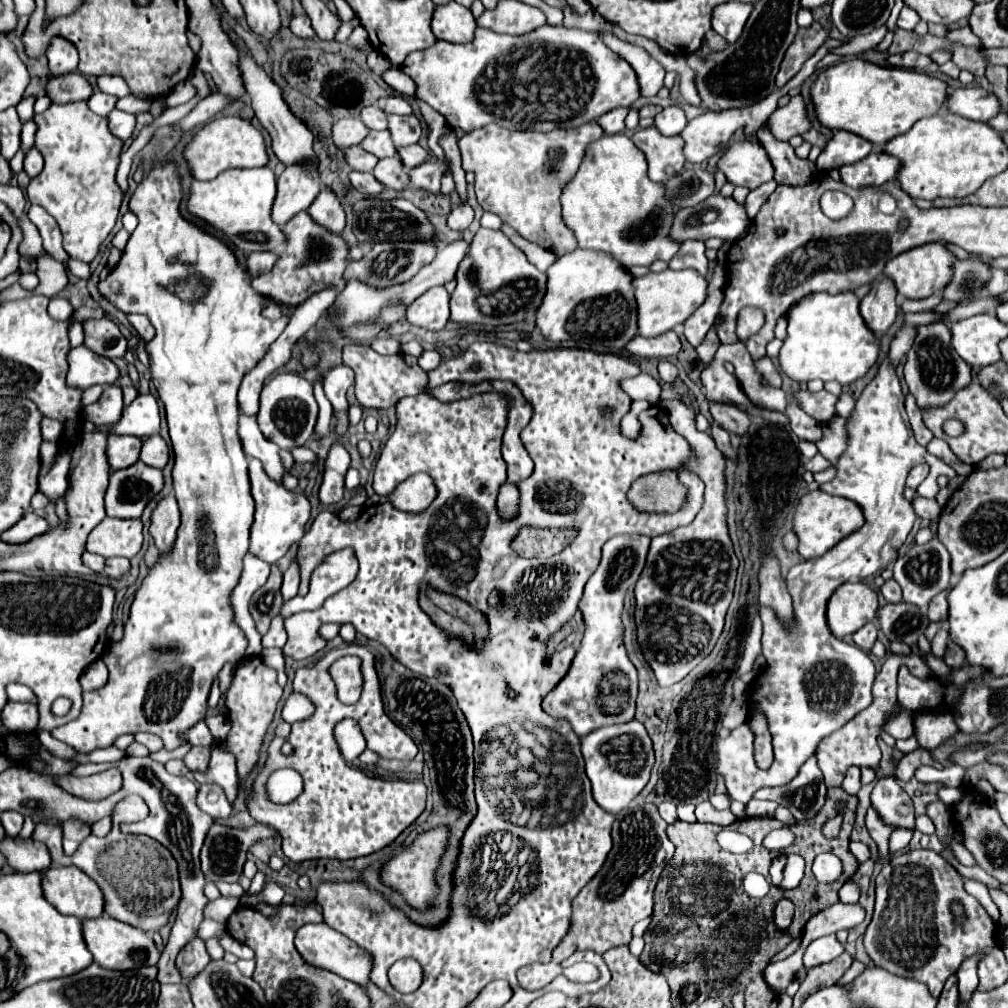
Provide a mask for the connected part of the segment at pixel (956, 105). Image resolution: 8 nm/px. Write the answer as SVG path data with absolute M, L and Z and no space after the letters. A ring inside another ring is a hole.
M960 87L948 95L948 111L972 121L990 121L1000 113L1000 101L982 87Z

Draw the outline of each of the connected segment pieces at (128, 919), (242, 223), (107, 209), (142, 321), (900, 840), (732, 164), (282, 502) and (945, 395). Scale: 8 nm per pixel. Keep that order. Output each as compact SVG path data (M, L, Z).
M114 821L114 827L110 831L108 837L100 839L96 835L88 835L76 849L74 855L66 857L62 853L62 827L60 825L46 825L46 823L40 823L36 825L36 835L32 835L32 839L38 839L42 843L48 845L50 849L50 855L52 855L52 863L54 865L74 865L78 869L82 869L84 873L88 873L102 889L104 893L104 899L106 899L106 905L104 905L104 911L122 921L122 923L128 923L132 927L138 927L138 929L160 929L162 925L168 923L172 911L178 907L180 903L180 881L178 881L178 863L176 859L172 857L172 853L156 843L152 837L146 837L146 835L124 835L118 827L118 823Z
M268 167L260 169L228 169L212 181L194 181L190 189L188 211L206 221L244 253L284 251L282 225L272 221L272 203L276 197L276 175Z
M86 101L68 103L68 105L52 103L44 113L34 115L34 121L38 123L36 147L44 155L46 165L44 165L44 171L40 175L36 175L36 179L30 179L28 199L30 199L30 203L44 207L56 219L58 227L62 231L62 237L64 237L64 251L74 259L90 263L96 257L100 243L114 229L118 209L122 203L122 189L116 183L116 169L118 169L118 161L120 161L122 141L108 131L106 117L92 113L86 105Z
M128 315L126 317L128 323L138 331L138 335L144 339L144 341L150 341L154 337L154 327L152 323L144 317L144 315Z
M896 829L890 837L890 853L896 853L896 851L904 849L910 843L912 833L914 833L912 829Z
M748 141L730 145L718 161L718 169L724 171L726 179L734 185L748 189L756 189L774 177L774 167L766 151L760 147L760 143Z
M258 459L248 461L248 471L252 483L252 497L256 501L256 515L254 515L254 525L250 529L248 553L252 553L254 557L266 563L276 563L282 555L286 555L290 545L298 543L306 533L306 523L310 519L310 501L306 499L306 495L288 491L282 483L272 481Z
M916 325L916 339L906 353L904 365L904 379L908 383L910 393L916 397L918 407L940 407L946 399L954 397L954 391L966 387L972 381L970 367L956 355L952 347L952 333L950 327L942 325Z

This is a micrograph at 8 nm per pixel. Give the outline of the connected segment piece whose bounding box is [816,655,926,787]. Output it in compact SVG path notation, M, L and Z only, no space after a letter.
M888 655L888 659L884 661L880 673L876 675L876 681L872 685L872 689L882 689L882 693L874 695L874 701L870 707L866 707L864 711L860 711L850 723L846 723L842 729L838 729L836 733L832 733L830 737L822 739L818 749L816 749L816 757L818 757L818 765L824 773L824 783L826 787L834 787L834 785L840 785L842 779L844 779L844 773L850 765L856 765L856 767L869 767L872 769L878 768L882 754L881 750L876 745L876 739L878 739L878 733L880 733L880 727L888 721L888 717L892 713L898 713L900 705L898 705L898 699L896 699L896 673L898 673L898 667L900 665L916 665L916 667L926 667L924 661L918 657L918 655L910 655L910 657L902 657L902 655Z

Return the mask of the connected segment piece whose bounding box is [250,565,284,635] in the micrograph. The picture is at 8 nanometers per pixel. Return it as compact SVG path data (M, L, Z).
M272 565L268 581L250 599L250 615L256 621L256 629L260 635L268 631L272 617L278 615L282 609L284 601L280 595L280 585L282 585L282 571L276 565Z

